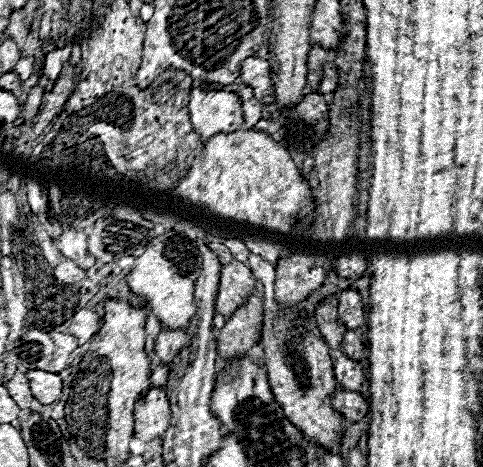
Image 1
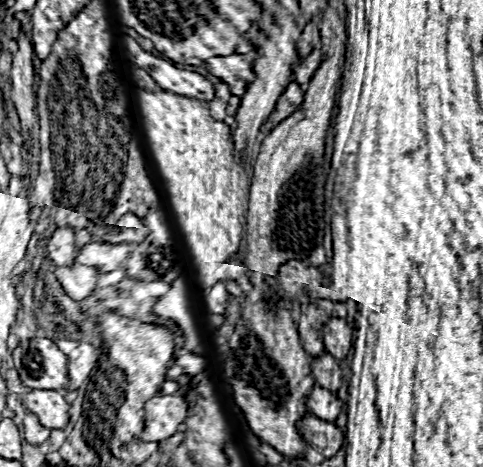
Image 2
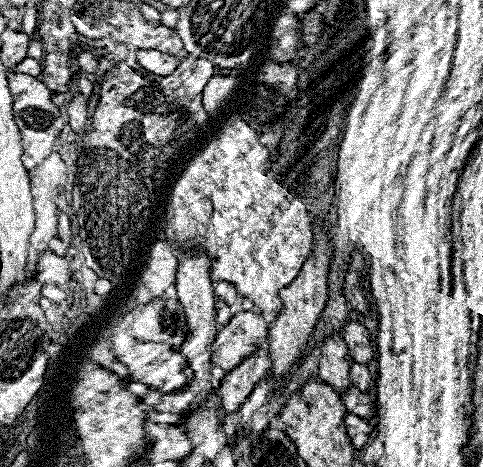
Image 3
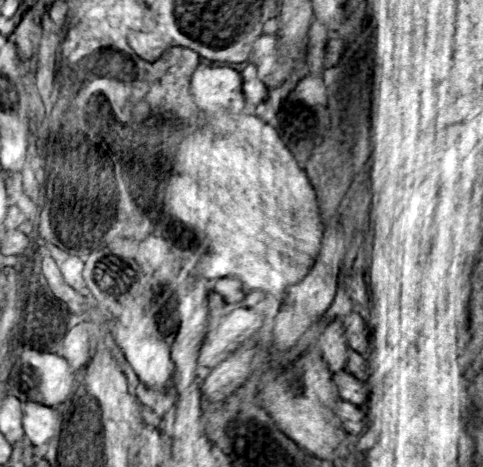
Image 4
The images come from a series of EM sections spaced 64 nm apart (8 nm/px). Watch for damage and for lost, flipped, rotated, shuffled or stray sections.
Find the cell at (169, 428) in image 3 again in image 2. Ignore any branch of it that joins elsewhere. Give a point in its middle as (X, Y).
(165, 412)

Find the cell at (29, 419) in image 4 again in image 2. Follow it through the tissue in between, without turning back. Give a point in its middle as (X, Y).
(50, 404)

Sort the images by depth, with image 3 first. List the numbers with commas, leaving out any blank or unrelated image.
3, 4, 1, 2

